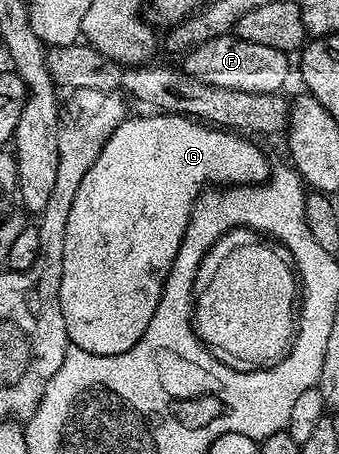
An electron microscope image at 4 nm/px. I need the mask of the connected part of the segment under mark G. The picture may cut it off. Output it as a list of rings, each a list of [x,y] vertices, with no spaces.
[[[157,111],[157,112],[154,112],[154,113],[153,113],[153,114],[152,114],[152,115],[153,115],[153,116],[154,116],[154,117],[133,117],[133,116],[130,116],[130,117],[129,117],[129,118],[128,118],[128,119],[126,119],[126,120],[125,120],[125,121],[124,121],[124,122],[123,122],[123,124],[121,124],[121,125],[120,125],[120,126],[119,126],[119,127],[118,127],[118,128],[117,128],[117,129],[116,129],[116,131],[115,131],[115,132],[114,132],[114,133],[113,133],[113,134],[111,134],[111,135],[110,135],[110,136],[109,136],[109,138],[108,138],[108,139],[107,139],[107,143],[106,143],[106,144],[105,144],[105,146],[104,146],[104,147],[103,147],[103,151],[99,151],[99,159],[95,159],[95,163],[91,163],[91,171],[87,171],[87,175],[83,175],[83,183],[79,183],[79,191],[75,191],[75,203],[71,203],[71,219],[67,219],[67,239],[66,239],[66,240],[65,240],[65,242],[64,242],[64,243],[63,243],[63,279],[62,279],[62,280],[61,280],[61,286],[60,286],[60,287],[59,287],[59,299],[60,299],[60,300],[61,300],[61,306],[62,306],[62,307],[63,307],[63,319],[64,319],[64,320],[65,320],[65,322],[66,322],[66,323],[67,323],[67,335],[68,335],[68,336],[69,336],[69,343],[70,343],[70,346],[72,346],[72,348],[75,348],[75,349],[82,349],[82,350],[83,350],[83,351],[87,351],[87,352],[88,352],[88,353],[90,353],[90,354],[91,354],[91,355],[123,355],[123,354],[124,354],[124,353],[126,353],[126,352],[127,352],[127,351],[131,351],[131,347],[135,347],[135,343],[139,343],[139,339],[143,339],[143,331],[147,331],[147,323],[151,323],[151,315],[155,315],[155,307],[156,307],[156,306],[157,306],[157,304],[158,304],[158,303],[159,303],[159,295],[160,295],[160,294],[161,294],[161,292],[162,292],[162,291],[163,291],[163,283],[164,283],[164,282],[165,282],[165,280],[166,280],[166,279],[167,279],[167,275],[168,275],[168,274],[169,274],[169,272],[170,272],[170,271],[171,271],[171,263],[175,263],[175,255],[179,255],[179,243],[183,243],[183,235],[184,235],[184,234],[185,234],[185,232],[186,232],[186,231],[187,231],[187,223],[188,223],[188,222],[189,222],[189,220],[190,220],[190,219],[191,219],[191,211],[192,211],[192,210],[193,210],[193,205],[194,205],[194,204],[195,204],[195,203],[196,203],[196,201],[197,201],[197,198],[198,198],[198,197],[200,197],[200,196],[201,196],[201,194],[202,194],[202,193],[204,193],[204,192],[206,192],[206,189],[207,189],[207,186],[208,186],[208,185],[205,185],[205,184],[207,184],[207,183],[208,183],[208,181],[225,181],[225,182],[221,182],[221,183],[228,183],[228,184],[229,184],[229,185],[230,185],[230,186],[233,186],[233,187],[240,187],[240,186],[243,186],[243,185],[247,185],[247,184],[251,184],[251,185],[259,185],[259,184],[262,184],[262,183],[264,183],[264,182],[266,182],[266,181],[268,181],[268,180],[269,180],[269,178],[270,178],[270,176],[271,176],[271,168],[270,168],[270,169],[269,169],[269,161],[268,161],[268,159],[267,159],[267,158],[265,158],[265,153],[264,153],[264,151],[263,151],[263,150],[261,150],[261,149],[260,149],[260,147],[259,147],[259,146],[257,146],[257,145],[256,145],[256,143],[255,143],[255,142],[253,142],[253,141],[256,141],[256,140],[253,140],[253,139],[250,139],[250,138],[249,138],[249,137],[248,137],[248,136],[245,136],[245,135],[242,135],[242,134],[240,134],[240,133],[238,133],[238,132],[236,132],[236,131],[230,131],[230,130],[227,130],[227,129],[223,129],[223,128],[220,128],[220,127],[210,127],[210,126],[209,126],[209,125],[208,125],[208,124],[205,124],[205,123],[201,123],[201,124],[198,124],[198,122],[197,122],[197,121],[196,121],[196,120],[194,120],[194,118],[192,118],[192,117],[182,117],[182,116],[180,116],[180,115],[178,115],[178,114],[176,114],[176,113],[162,113],[162,112],[160,112],[160,111]]]

